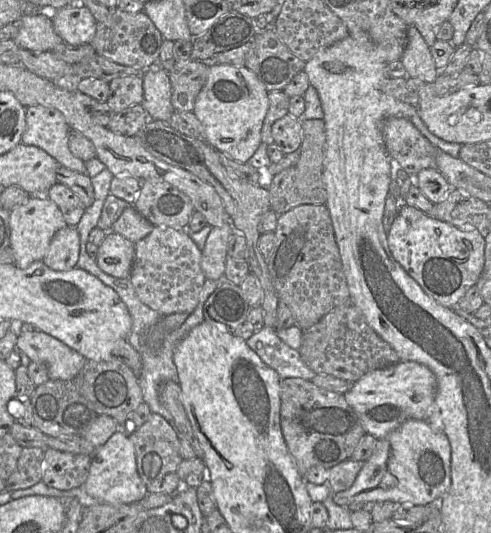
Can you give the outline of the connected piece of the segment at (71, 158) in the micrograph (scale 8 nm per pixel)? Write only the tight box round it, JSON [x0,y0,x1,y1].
[21,105,87,174]

